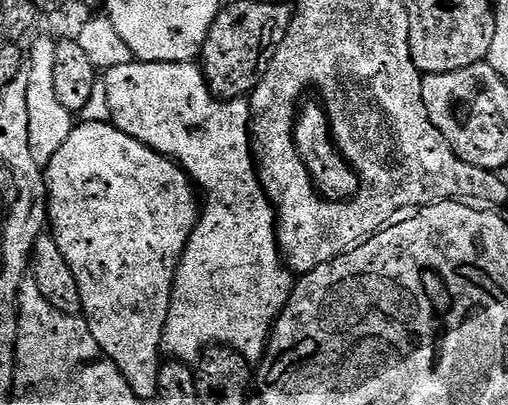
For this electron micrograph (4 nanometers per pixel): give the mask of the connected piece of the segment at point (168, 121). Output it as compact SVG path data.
M141 60L127 64L126 66L114 66L103 73L102 96L103 92L104 100L108 103L108 112L112 115L109 116L111 123L115 124L118 130L122 130L122 134L130 134L130 138L134 138L138 142L150 146L158 154L168 156L170 159L176 161L188 173L188 177L202 193L200 220L196 223L196 228L190 234L188 245L184 247L184 252L181 254L176 266L176 281L172 287L172 305L164 323L163 351L173 360L196 362L203 356L205 348L213 347L213 345L220 346L225 343L223 332L230 339L236 340L239 336L247 334L248 324L275 325L281 312L284 311L284 307L288 305L294 287L294 280L285 265L283 256L280 254L280 243L276 240L276 210L268 201L268 193L260 185L260 176L256 172L256 162L252 158L252 134L250 131L252 127L251 103L244 98L225 101L219 99L208 88L208 83L204 77L204 69L196 62L171 64L170 62L146 62L145 60Z

